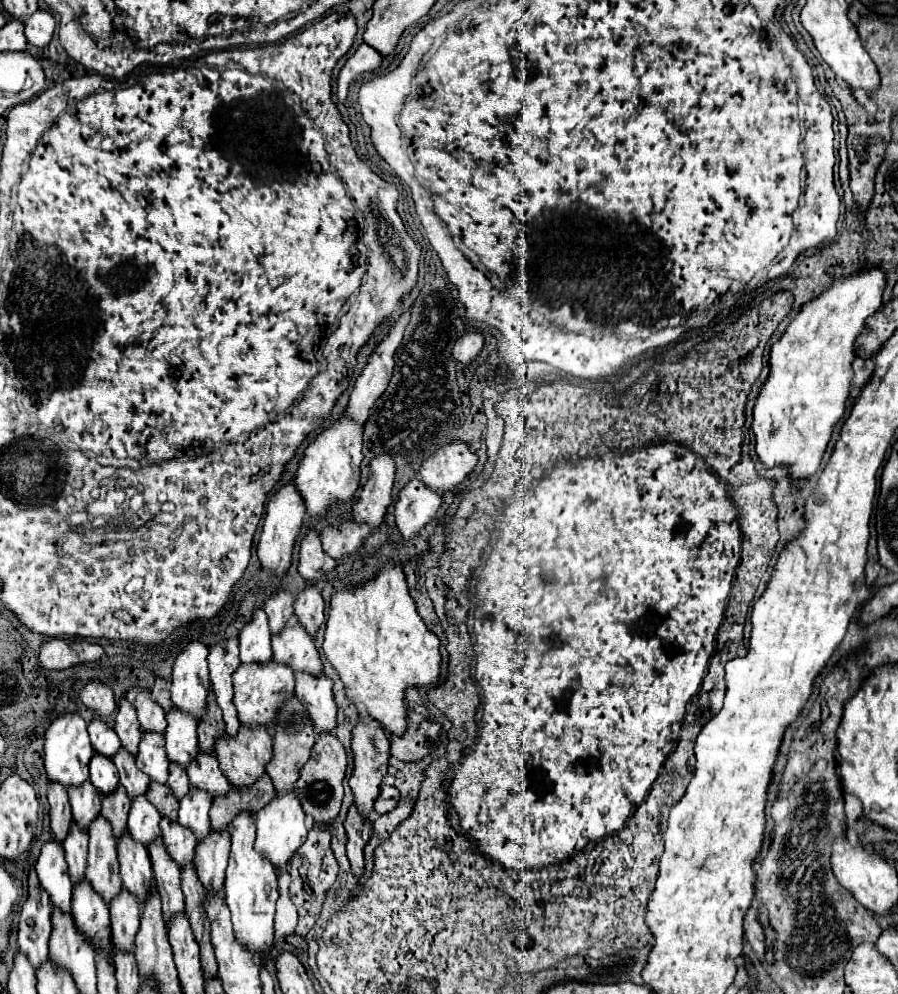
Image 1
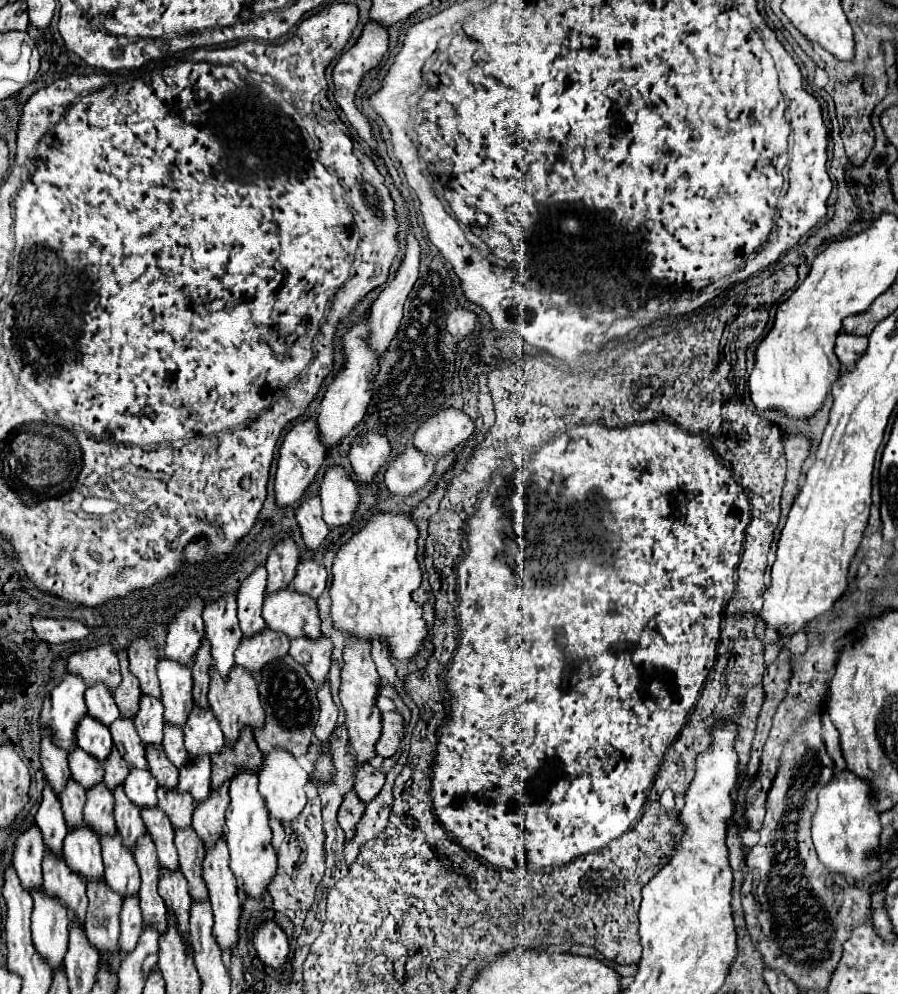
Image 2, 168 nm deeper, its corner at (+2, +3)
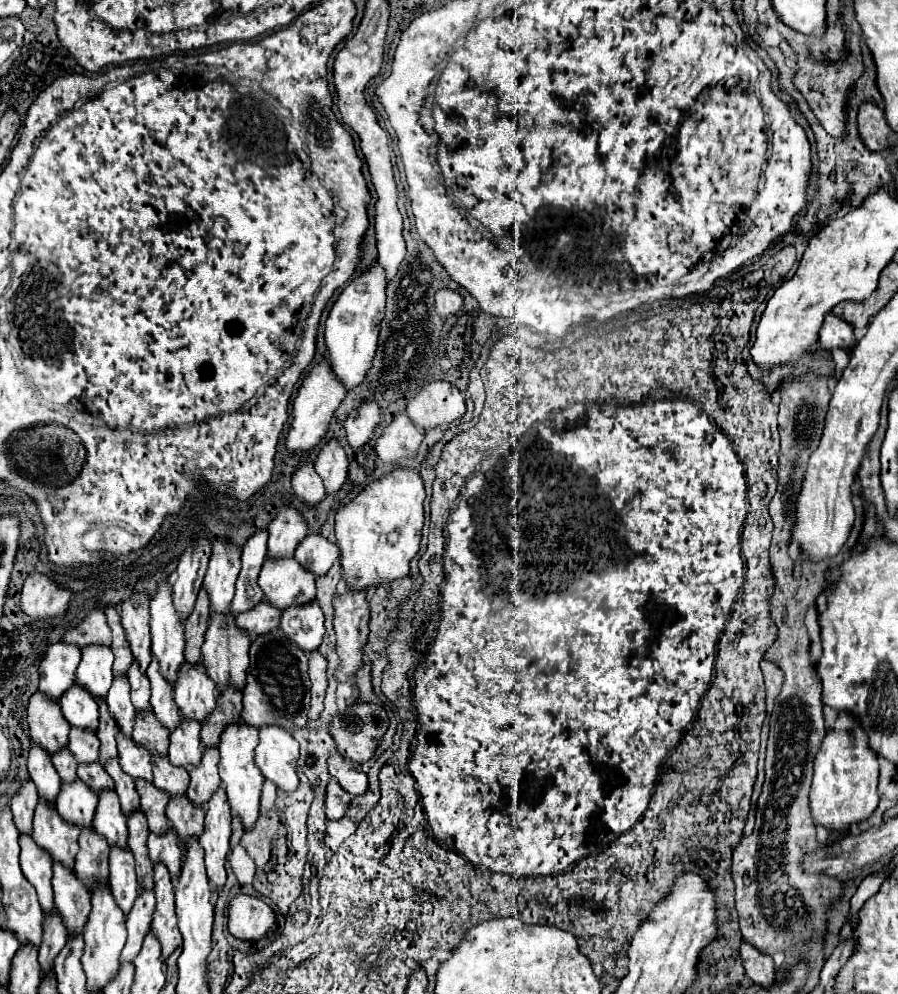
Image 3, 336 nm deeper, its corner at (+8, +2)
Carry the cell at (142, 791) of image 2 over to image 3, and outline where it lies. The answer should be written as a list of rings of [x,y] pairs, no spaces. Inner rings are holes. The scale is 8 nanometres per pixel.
[[[118,733],[118,763],[122,771],[134,779],[152,781],[152,763],[146,749],[136,749],[134,741]]]

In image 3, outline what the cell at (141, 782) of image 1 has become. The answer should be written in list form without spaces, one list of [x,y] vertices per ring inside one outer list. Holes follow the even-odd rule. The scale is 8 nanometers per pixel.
[[[114,677],[114,683],[110,687],[110,693],[106,697],[110,715],[122,729],[126,737],[132,737],[132,727],[134,727],[134,707],[130,705],[130,685],[126,685],[124,677]]]

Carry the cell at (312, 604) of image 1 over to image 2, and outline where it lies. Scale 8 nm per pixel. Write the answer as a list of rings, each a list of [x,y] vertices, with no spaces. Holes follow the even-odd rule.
[[[302,558],[296,576],[292,580],[292,588],[302,594],[310,594],[312,598],[318,598],[326,588],[326,580],[328,580],[328,572],[324,564],[312,558]]]

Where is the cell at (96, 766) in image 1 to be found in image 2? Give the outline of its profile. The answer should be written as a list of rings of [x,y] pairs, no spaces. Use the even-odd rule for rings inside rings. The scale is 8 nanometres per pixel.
[[[84,714],[84,720],[80,720],[80,728],[76,730],[76,744],[82,750],[90,752],[94,758],[106,760],[112,748],[112,736],[108,732],[108,726]]]

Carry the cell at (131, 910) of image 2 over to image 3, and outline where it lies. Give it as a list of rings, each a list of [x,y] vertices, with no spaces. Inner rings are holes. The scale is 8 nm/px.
[[[126,849],[110,851],[110,889],[116,905],[124,911],[124,915],[128,915],[138,897],[138,883],[134,873],[134,857],[130,857],[130,851]]]

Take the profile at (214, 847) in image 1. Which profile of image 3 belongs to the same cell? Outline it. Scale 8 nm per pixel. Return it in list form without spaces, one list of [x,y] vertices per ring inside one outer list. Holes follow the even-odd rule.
[[[204,749],[202,765],[198,765],[194,773],[190,773],[190,787],[186,795],[192,805],[196,807],[206,805],[214,791],[222,785],[218,777],[218,761],[220,761],[218,749]]]

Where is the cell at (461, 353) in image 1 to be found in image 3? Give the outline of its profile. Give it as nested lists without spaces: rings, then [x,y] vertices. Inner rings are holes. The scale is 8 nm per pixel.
[[[440,289],[436,293],[436,309],[442,319],[452,317],[462,309],[462,297],[452,289]]]

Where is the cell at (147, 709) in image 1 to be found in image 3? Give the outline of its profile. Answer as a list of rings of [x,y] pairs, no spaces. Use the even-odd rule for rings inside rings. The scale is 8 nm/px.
[[[136,593],[132,599],[122,603],[122,627],[130,643],[130,651],[140,665],[140,671],[146,673],[152,655],[150,655],[150,611],[148,595]]]

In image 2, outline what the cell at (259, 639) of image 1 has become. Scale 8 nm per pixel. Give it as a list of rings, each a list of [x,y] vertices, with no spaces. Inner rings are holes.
[[[258,566],[240,586],[238,590],[238,620],[240,628],[246,636],[264,630],[262,618],[262,602],[264,602],[264,588],[266,588],[266,568]]]

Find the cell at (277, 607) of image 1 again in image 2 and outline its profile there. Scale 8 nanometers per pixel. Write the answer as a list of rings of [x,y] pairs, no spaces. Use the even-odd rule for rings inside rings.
[[[292,538],[280,540],[268,554],[266,570],[268,570],[268,586],[266,592],[274,592],[292,584],[296,574],[296,566],[300,560],[298,544]]]

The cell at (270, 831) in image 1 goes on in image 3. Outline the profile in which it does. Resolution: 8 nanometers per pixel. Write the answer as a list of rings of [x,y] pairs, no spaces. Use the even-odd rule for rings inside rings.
[[[276,725],[260,729],[260,743],[254,759],[256,767],[260,769],[262,777],[272,781],[284,793],[294,793],[298,789],[298,757],[298,743],[288,731]]]

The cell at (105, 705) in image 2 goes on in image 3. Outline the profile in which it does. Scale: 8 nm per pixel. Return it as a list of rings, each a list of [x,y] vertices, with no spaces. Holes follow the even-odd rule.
[[[90,645],[82,649],[82,661],[76,669],[76,683],[86,689],[96,701],[106,699],[106,693],[114,681],[112,675],[114,655],[110,649]]]

